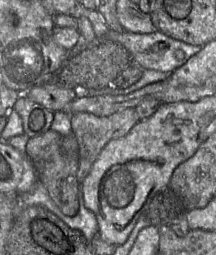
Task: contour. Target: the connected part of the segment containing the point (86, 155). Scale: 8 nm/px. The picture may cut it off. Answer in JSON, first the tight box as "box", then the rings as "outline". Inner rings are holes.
{"box":[70,108,140,183],"outline":[[[127,108],[109,116],[96,116],[87,112],[70,115],[71,133],[77,139],[79,146],[77,180],[81,183],[90,172],[90,169],[104,146],[111,140],[126,135],[131,128],[140,121],[134,108]]]}

